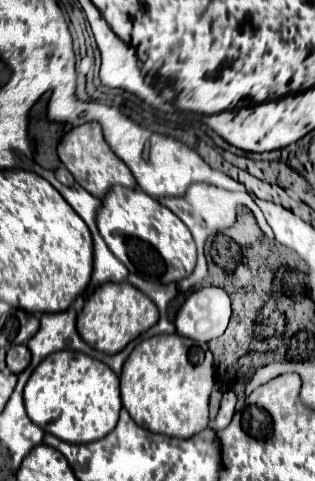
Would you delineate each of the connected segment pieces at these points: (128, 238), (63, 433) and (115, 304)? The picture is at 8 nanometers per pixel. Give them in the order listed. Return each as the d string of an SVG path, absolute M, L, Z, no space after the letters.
M112 187L102 199L96 225L108 249L130 273L140 273L144 279L156 283L176 283L194 271L196 245L188 227L168 207L160 205L138 187Z
M56 351L30 375L24 387L24 405L32 423L40 425L42 431L68 443L90 443L116 427L122 409L118 375L106 363L84 353Z
M128 281L120 283L104 283L96 287L96 291L88 297L82 311L78 313L76 327L80 337L94 349L114 355L122 351L130 341L134 341L142 331L150 329L158 321L158 309L140 289L130 285Z

